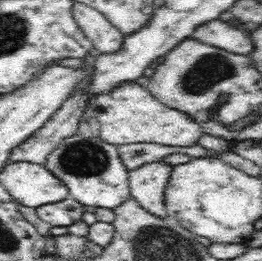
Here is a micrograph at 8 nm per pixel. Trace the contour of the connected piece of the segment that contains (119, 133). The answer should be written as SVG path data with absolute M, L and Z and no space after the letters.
M134 81L118 86L110 94L94 97L83 110L78 134L96 137L114 146L138 143L192 146L203 135L203 130L192 117L150 96L145 86Z

